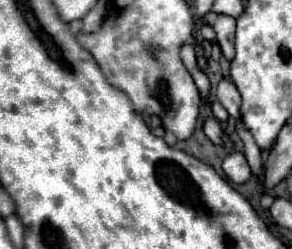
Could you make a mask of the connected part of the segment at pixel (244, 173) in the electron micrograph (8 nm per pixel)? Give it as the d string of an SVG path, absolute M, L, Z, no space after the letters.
M232 152L232 154L228 154L228 156L224 158L224 162L222 162L222 170L224 170L224 174L228 176L228 180L234 182L234 184L244 184L244 182L248 182L250 176L252 176L250 166L248 166L248 162L246 162L246 158L244 158L242 152Z

